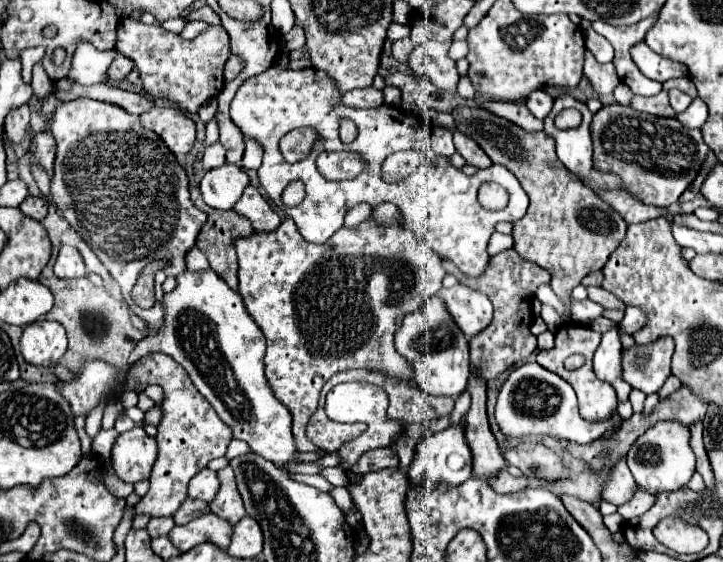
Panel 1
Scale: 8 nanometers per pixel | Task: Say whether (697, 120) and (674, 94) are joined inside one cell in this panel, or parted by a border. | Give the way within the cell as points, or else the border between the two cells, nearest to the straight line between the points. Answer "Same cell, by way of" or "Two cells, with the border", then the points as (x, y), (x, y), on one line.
Two cells, with the border (678, 114), (685, 111), (685, 109), (687, 109), (687, 107), (689, 107), (689, 105), (693, 102), (693, 99)

